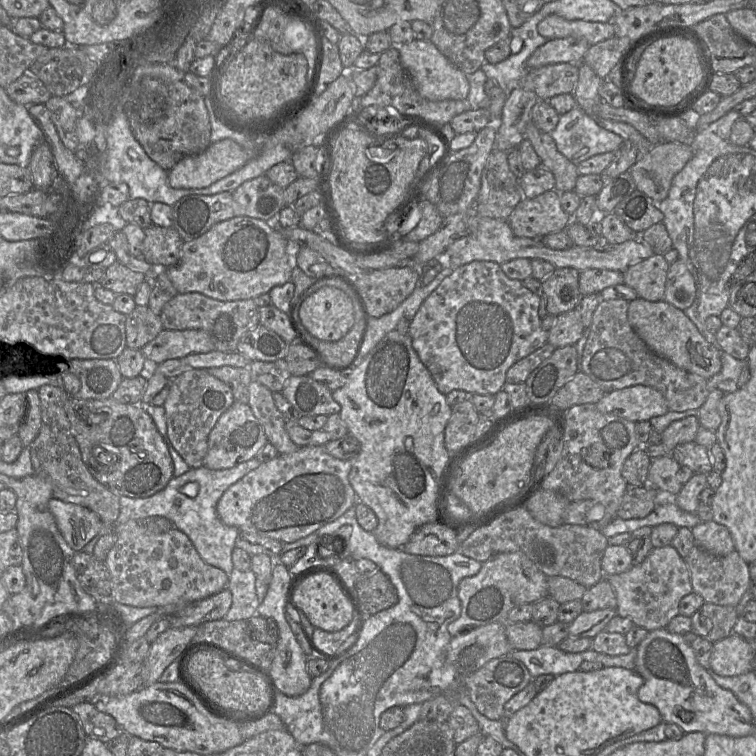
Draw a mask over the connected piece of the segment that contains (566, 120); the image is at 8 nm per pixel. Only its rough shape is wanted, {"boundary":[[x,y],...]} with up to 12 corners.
{"boundary":[[579,106],[560,115],[550,133],[575,165],[624,140]]}

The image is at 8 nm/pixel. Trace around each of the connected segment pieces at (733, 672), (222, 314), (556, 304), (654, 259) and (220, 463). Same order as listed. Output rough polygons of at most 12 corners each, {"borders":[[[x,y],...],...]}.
{"borders":[[[732,633],[713,644],[720,676],[752,671],[750,642]],[[175,295],[160,314],[165,330],[203,330],[214,350],[235,352],[259,325],[253,299]],[[574,268],[541,280],[549,314],[575,309],[582,298]],[[653,254],[629,266],[624,283],[640,298],[664,300],[669,265]],[[235,401],[208,436],[204,466],[232,468],[268,442],[248,404]]]}

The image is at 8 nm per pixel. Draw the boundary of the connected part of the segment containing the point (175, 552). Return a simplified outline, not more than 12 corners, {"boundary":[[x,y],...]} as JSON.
{"boundary":[[113,525],[115,602],[186,606],[228,587],[177,528]]}

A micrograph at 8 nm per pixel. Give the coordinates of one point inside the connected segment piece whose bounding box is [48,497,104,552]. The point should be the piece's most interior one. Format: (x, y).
(78, 525)

